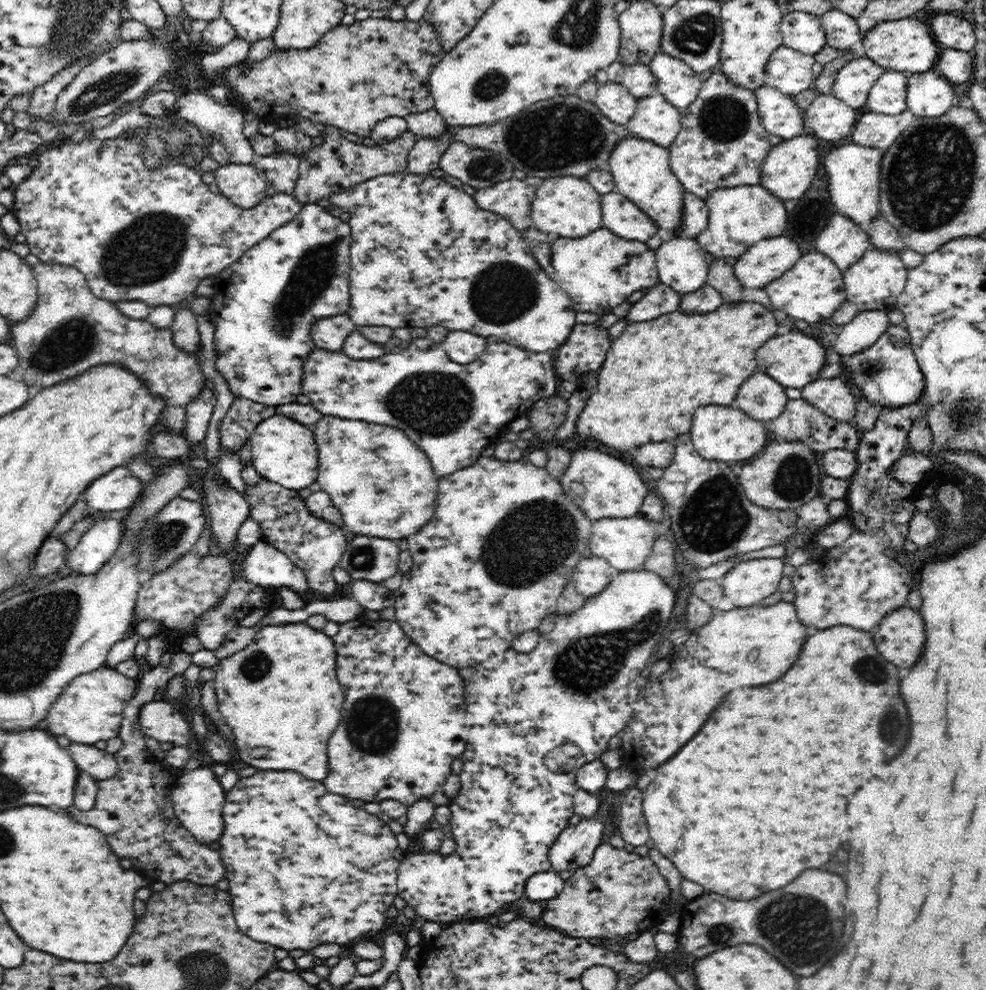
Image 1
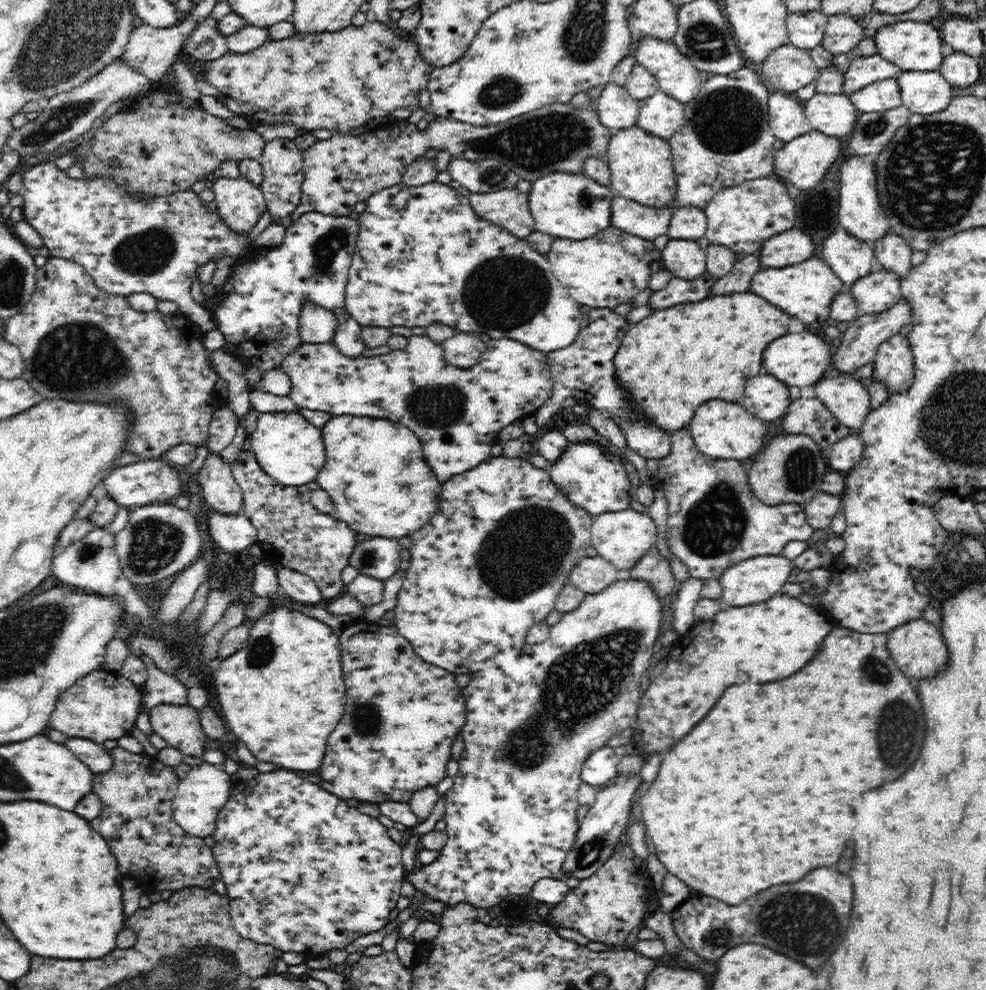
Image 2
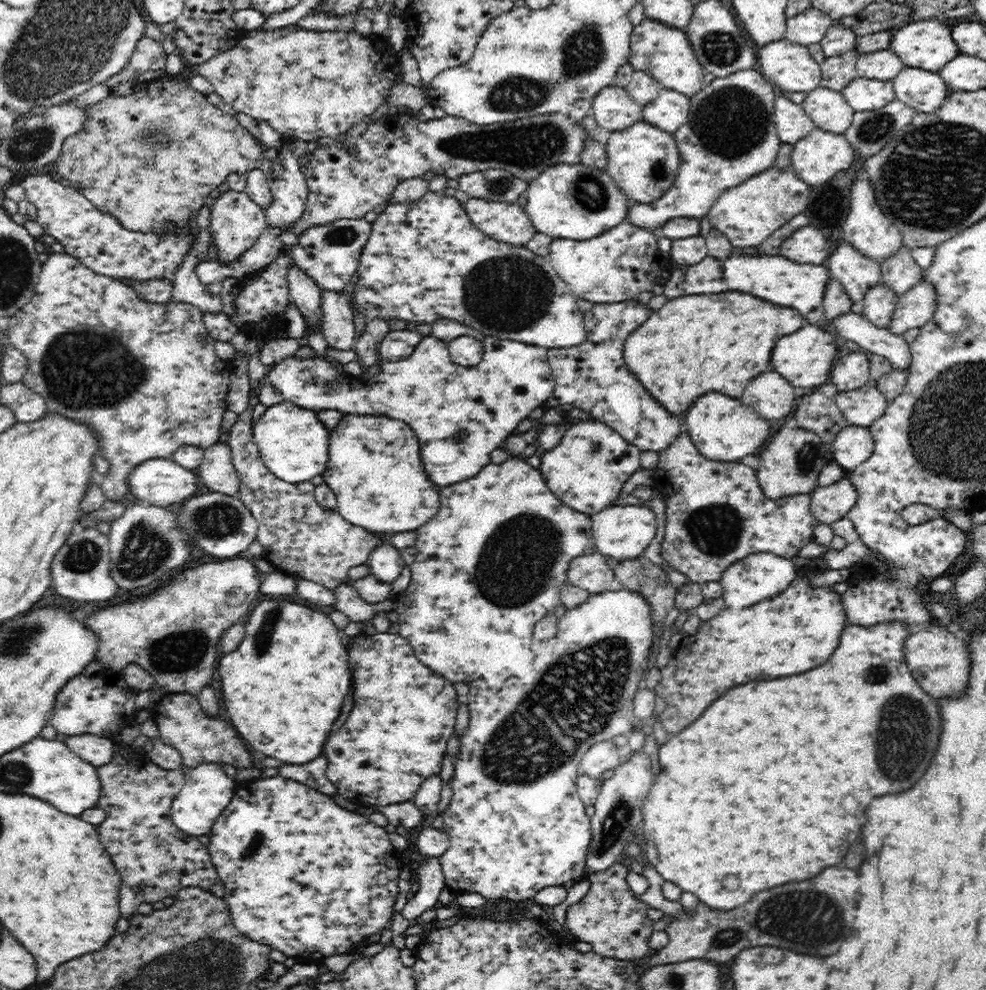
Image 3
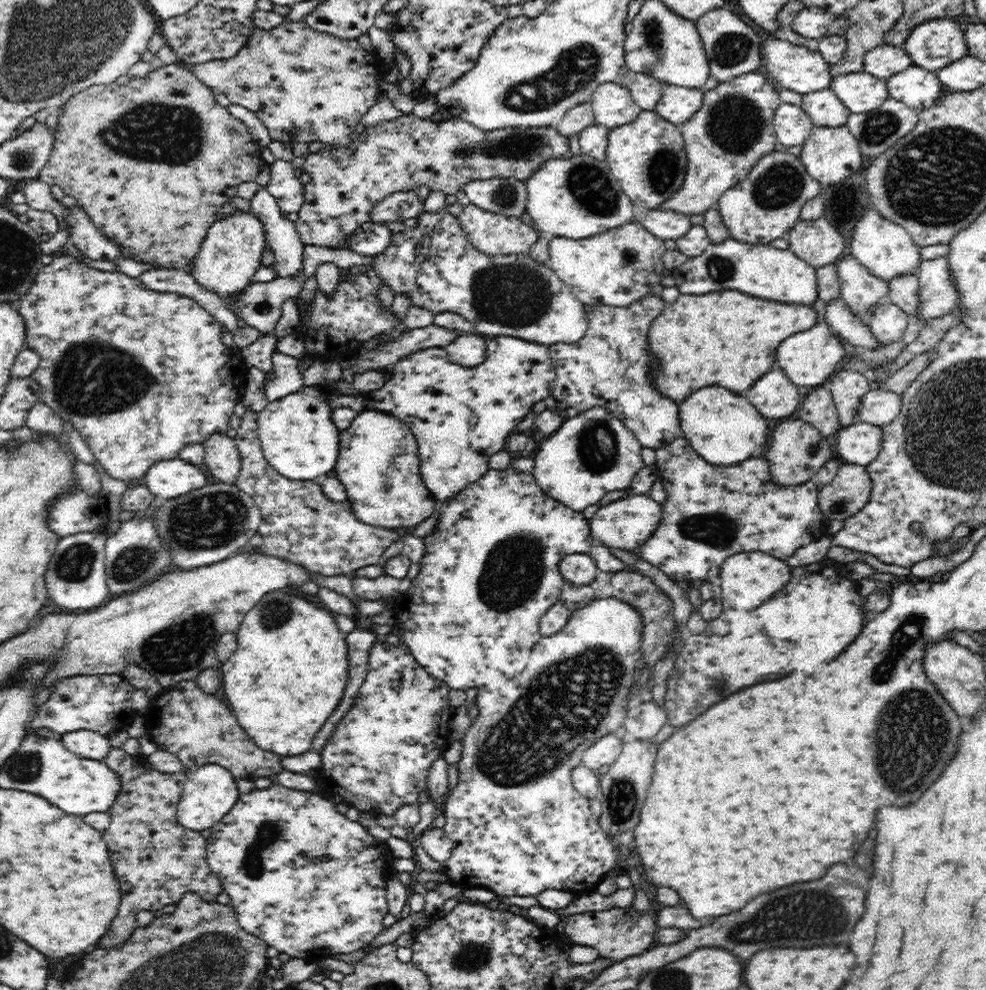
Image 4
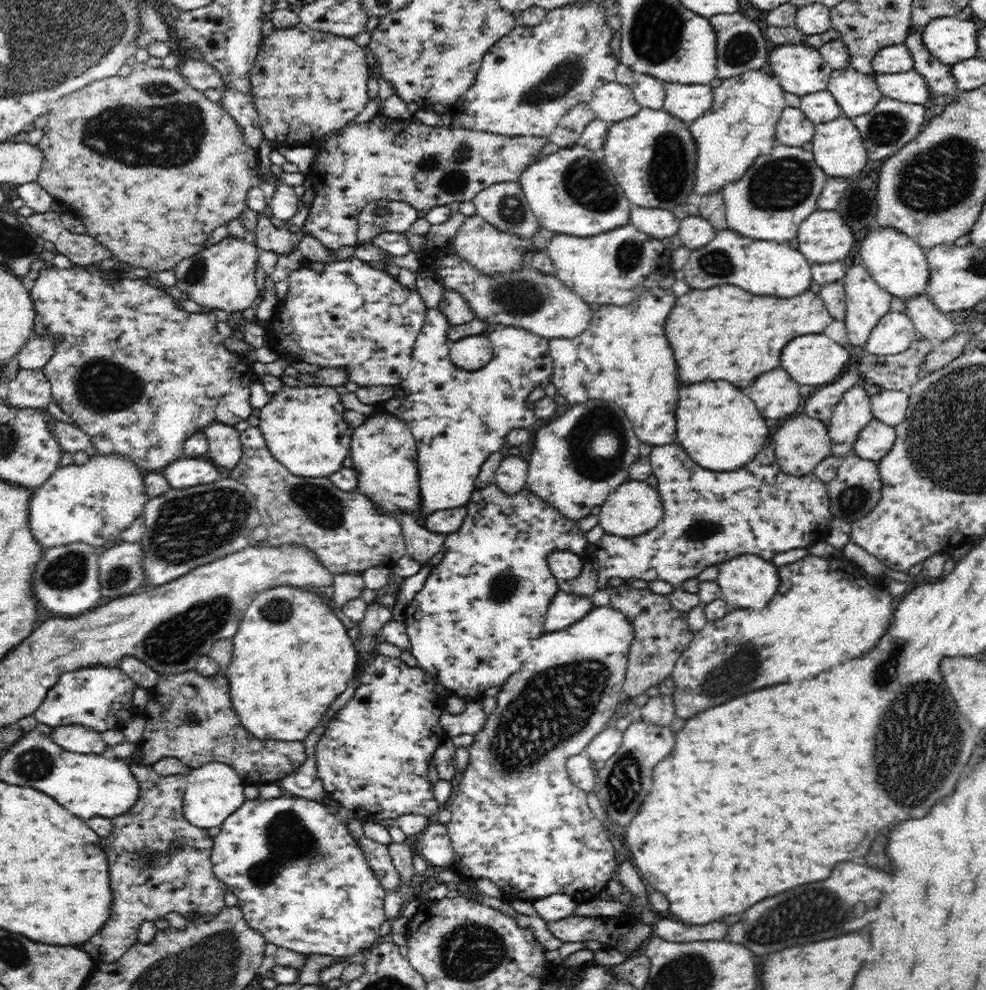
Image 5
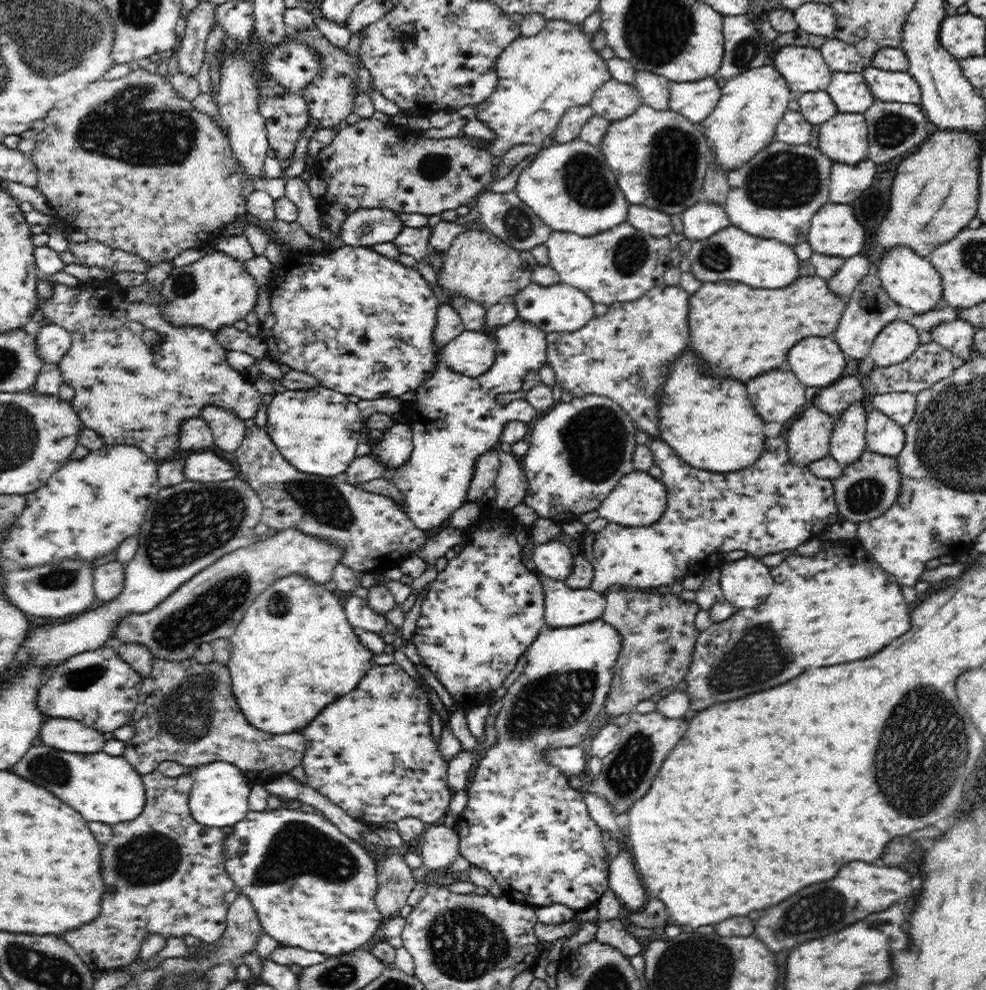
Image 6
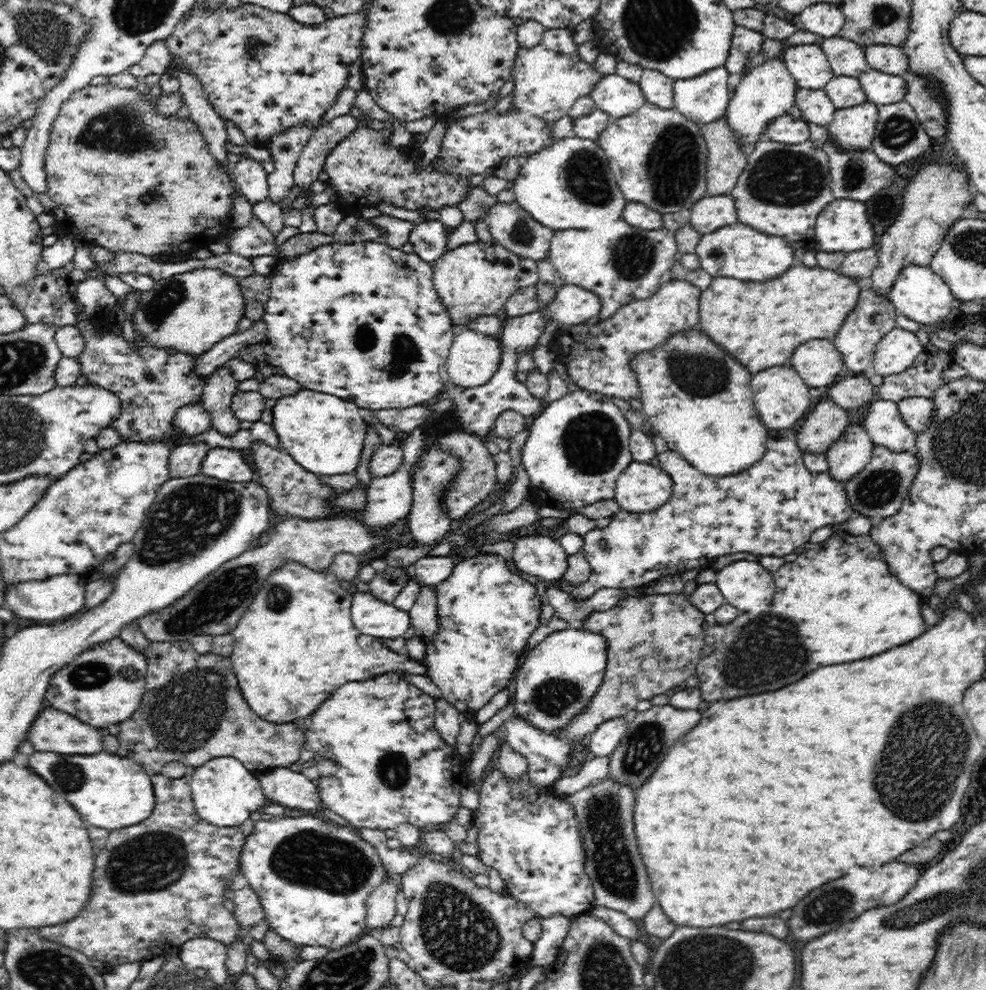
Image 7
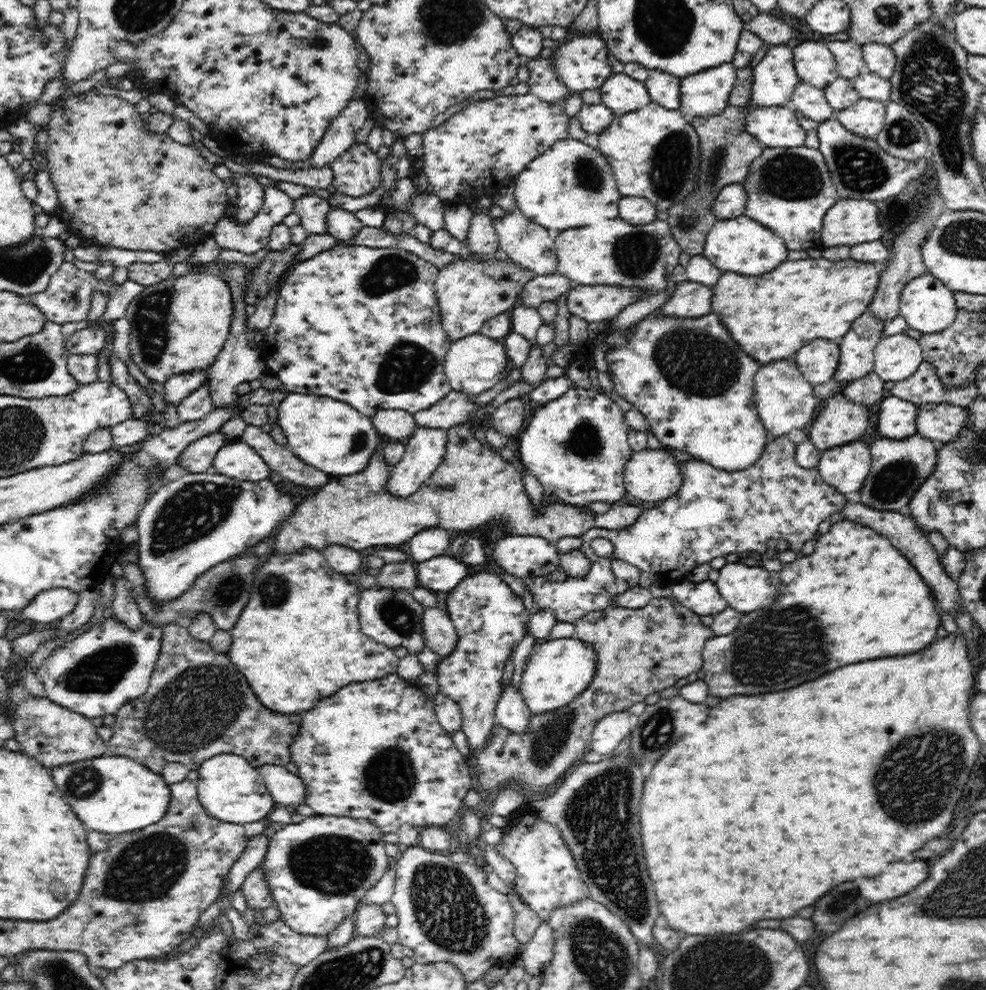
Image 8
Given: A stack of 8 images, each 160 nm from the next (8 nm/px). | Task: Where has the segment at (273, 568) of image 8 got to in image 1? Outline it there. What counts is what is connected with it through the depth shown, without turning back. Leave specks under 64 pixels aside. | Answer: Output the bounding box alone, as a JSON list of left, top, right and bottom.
[212,622,344,781]

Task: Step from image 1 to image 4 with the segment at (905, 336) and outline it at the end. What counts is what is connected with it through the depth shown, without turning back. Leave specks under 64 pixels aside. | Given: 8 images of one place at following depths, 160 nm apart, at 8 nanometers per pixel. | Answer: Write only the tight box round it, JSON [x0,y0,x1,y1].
[824,296,881,350]

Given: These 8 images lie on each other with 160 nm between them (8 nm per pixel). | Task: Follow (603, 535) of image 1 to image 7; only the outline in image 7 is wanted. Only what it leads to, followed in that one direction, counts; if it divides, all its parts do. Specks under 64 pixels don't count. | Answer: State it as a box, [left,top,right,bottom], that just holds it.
[614,460,672,512]

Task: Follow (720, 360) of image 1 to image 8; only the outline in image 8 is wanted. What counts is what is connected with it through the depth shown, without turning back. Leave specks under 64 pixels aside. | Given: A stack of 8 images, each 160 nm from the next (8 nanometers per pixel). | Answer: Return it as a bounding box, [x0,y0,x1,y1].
[712,257,887,365]

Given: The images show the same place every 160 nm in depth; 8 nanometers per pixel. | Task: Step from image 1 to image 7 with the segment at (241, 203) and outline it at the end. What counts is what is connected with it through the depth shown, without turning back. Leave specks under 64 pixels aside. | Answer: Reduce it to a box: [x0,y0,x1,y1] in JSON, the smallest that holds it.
[130,269,244,357]

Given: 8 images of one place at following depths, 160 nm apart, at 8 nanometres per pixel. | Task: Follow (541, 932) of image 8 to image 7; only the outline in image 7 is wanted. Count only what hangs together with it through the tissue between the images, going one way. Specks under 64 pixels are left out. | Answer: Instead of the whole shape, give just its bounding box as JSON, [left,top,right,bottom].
[530,915,570,968]

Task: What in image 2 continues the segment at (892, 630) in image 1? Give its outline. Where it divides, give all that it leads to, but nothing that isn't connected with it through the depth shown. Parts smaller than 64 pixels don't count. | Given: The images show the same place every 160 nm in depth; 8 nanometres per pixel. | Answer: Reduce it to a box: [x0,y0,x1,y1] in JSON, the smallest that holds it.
[888,620,948,680]

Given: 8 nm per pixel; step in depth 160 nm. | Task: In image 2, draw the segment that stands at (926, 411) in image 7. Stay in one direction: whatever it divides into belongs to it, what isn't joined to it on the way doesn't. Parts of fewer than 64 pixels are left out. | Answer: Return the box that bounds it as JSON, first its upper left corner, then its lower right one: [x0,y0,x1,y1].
[816,375,872,430]

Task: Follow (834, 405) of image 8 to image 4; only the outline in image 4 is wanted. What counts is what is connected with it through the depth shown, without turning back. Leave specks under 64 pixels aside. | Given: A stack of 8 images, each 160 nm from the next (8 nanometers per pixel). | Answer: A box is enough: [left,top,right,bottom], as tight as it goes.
[766,419,834,486]

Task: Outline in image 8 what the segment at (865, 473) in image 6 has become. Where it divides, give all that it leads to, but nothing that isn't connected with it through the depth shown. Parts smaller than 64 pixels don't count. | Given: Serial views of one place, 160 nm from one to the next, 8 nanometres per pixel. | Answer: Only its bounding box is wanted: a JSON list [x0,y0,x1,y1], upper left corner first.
[860,432,938,511]

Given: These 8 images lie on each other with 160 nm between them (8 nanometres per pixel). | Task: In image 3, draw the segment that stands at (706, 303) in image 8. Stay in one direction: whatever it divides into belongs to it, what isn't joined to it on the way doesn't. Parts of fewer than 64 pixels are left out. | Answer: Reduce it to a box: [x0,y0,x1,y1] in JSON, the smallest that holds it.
[545,298,682,453]

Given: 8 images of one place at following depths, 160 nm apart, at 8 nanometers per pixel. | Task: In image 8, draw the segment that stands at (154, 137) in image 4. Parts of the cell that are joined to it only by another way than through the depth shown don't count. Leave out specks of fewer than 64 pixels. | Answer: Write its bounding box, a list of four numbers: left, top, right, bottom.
[44,91,228,253]

